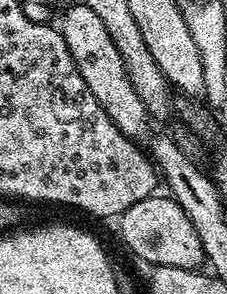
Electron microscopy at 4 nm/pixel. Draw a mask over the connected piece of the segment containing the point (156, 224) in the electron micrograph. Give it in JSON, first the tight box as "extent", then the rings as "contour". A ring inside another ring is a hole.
{"extent":[119,195,205,270],"contour":[[[147,195],[119,216],[120,235],[125,245],[132,254],[149,266],[174,266],[197,270],[205,262],[197,231],[175,199],[168,195],[159,195]]]}

